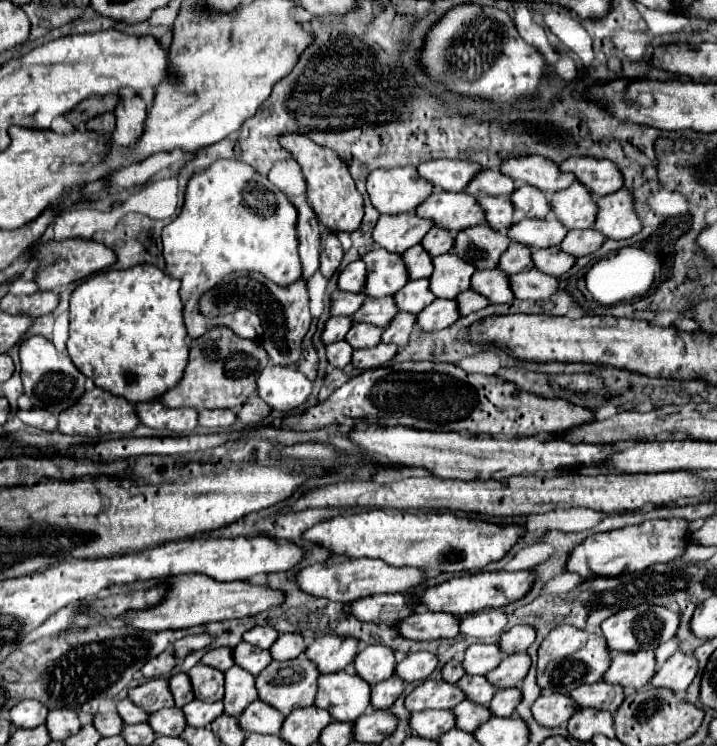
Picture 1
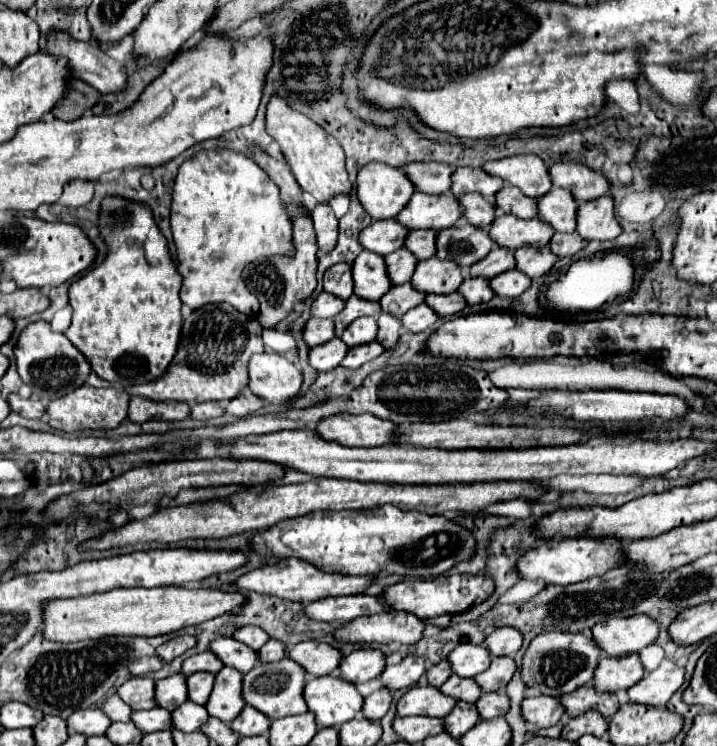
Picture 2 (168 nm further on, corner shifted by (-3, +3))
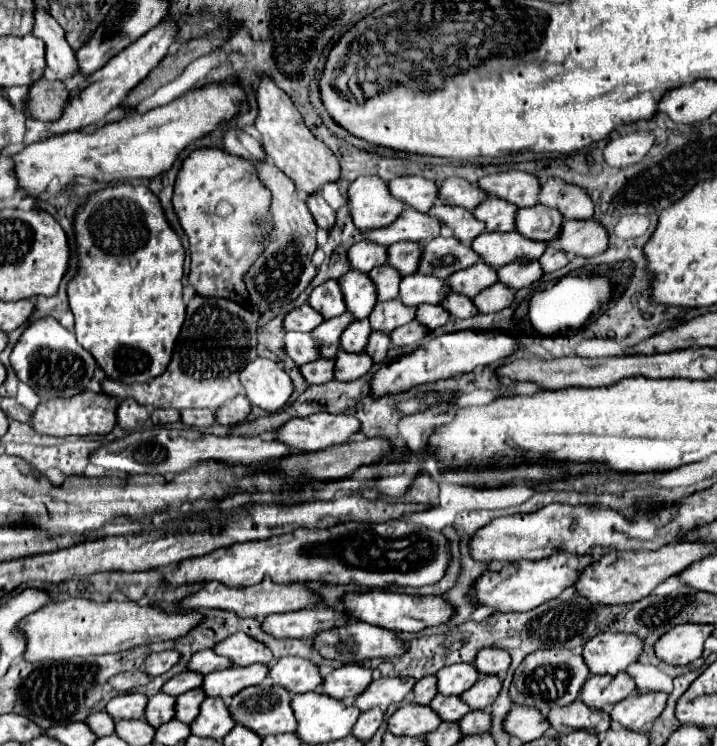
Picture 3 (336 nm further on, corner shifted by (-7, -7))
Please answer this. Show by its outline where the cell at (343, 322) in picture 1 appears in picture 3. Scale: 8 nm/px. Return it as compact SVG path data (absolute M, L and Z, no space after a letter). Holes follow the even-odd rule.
M288 332L286 334L286 354L298 364L308 364L320 356L320 340L312 338L308 332Z

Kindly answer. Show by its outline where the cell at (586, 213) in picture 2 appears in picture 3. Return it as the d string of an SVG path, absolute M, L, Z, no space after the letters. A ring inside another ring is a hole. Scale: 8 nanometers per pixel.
M594 218L566 220L560 236L546 244L556 246L572 256L596 256L608 248L608 230Z

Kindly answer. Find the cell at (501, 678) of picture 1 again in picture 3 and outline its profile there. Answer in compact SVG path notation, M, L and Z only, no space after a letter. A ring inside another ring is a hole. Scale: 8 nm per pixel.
M482 674L480 680L468 690L462 694L462 698L466 700L466 704L472 708L472 710L480 710L480 708L490 708L494 704L494 700L498 698L502 690L502 680L500 676L490 676L490 674Z

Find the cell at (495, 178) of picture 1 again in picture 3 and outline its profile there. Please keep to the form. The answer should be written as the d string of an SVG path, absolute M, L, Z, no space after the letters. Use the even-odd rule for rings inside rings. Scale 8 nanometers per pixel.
M448 178L444 180L444 184L440 186L440 196L438 200L442 204L450 204L450 206L462 206L462 208L476 208L484 198L488 198L490 194L480 190L476 184L470 184L464 178Z

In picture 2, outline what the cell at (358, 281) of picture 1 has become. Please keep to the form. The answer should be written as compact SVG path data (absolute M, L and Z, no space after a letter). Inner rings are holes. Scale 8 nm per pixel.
M336 264L324 272L324 292L336 298L352 296L352 270L350 264Z

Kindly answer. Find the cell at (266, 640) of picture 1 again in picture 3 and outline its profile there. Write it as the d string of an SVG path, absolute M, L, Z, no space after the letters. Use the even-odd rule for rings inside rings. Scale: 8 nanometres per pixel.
M242 632L232 634L228 640L222 640L216 646L216 652L230 658L236 666L250 666L256 662L270 664L274 658L268 646L260 644L258 640L252 640L250 636L244 636Z

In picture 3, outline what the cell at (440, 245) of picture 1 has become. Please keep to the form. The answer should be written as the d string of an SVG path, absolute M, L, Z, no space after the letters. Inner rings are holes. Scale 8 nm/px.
M396 242L388 246L388 264L392 264L402 276L414 274L418 270L422 256L420 242Z

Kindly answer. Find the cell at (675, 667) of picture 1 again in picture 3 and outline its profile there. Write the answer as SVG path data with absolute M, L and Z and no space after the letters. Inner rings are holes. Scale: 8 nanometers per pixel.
M646 692L646 694L632 694L618 702L610 718L630 730L644 730L650 726L666 708L668 692Z

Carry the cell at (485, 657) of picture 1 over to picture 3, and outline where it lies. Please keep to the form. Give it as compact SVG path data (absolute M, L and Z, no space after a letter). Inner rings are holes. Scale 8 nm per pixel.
M460 662L452 666L444 666L436 672L438 676L438 692L446 696L460 696L468 688L472 688L480 676L480 672L474 668L474 664Z

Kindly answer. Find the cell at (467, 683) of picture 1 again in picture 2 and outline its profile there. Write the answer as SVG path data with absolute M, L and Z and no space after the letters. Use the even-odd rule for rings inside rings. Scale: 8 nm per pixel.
M450 676L442 686L440 686L440 692L446 694L446 696L452 696L460 702L470 702L474 704L482 690L480 686L474 682L474 680L468 680L468 678L460 678L460 676Z

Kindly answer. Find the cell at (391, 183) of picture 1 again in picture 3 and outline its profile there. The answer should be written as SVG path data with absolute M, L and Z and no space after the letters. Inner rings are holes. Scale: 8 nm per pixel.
M380 176L356 178L348 188L348 196L352 200L350 214L362 232L392 224L406 208L402 200L390 194L388 184Z

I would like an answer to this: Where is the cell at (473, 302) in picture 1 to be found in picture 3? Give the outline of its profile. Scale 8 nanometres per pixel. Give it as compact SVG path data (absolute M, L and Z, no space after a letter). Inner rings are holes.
M422 304L418 308L416 320L420 320L424 326L428 326L428 330L436 330L440 326L444 326L450 320L450 314L444 312L444 308L440 304L432 306L432 304Z

